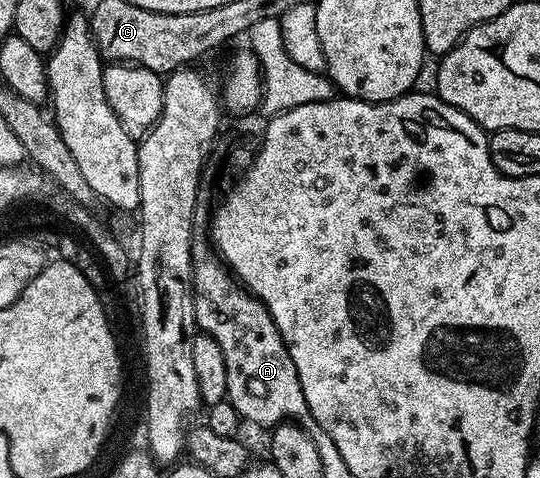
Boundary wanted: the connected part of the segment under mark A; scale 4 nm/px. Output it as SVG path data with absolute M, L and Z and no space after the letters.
M198 242L194 246L194 313L197 327L205 335L216 338L220 350L224 350L224 366L228 374L226 395L243 421L251 420L265 430L270 430L276 424L302 422L310 416L296 366L286 352L286 344L278 332L276 322L262 301L239 285L209 243Z

